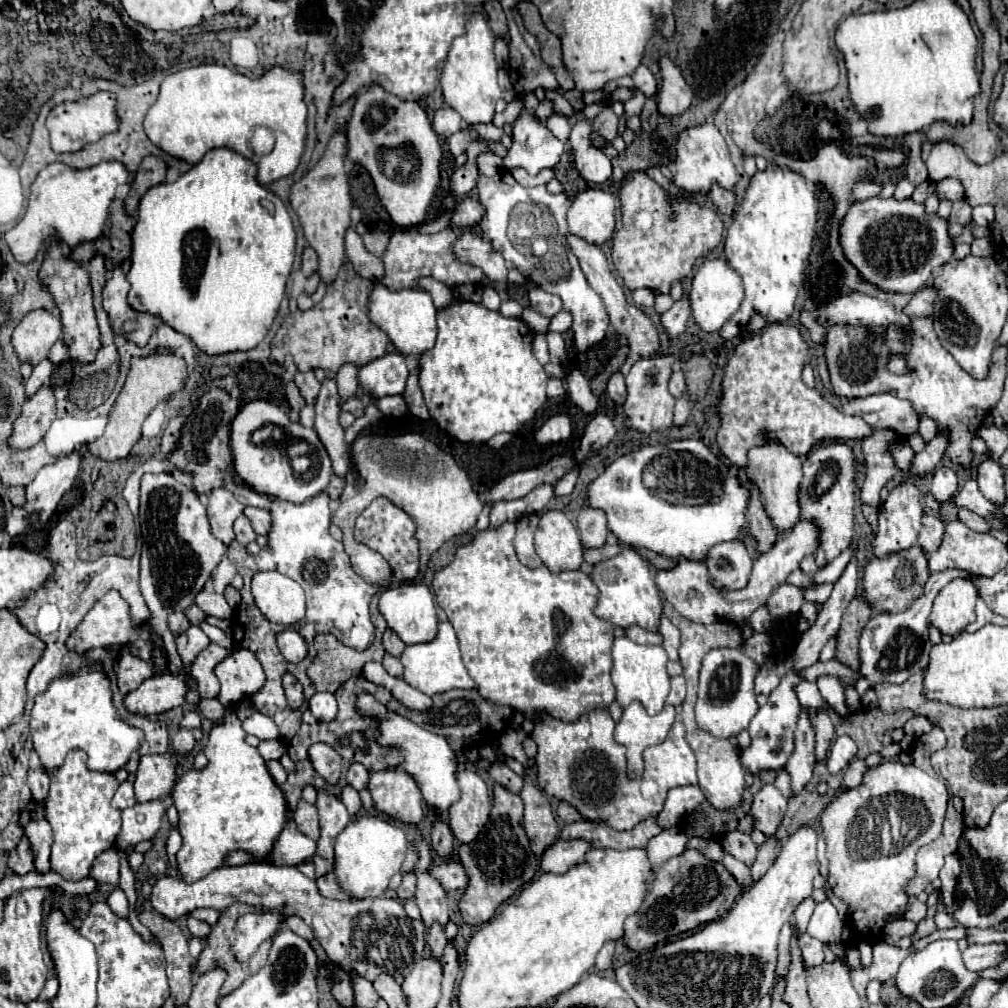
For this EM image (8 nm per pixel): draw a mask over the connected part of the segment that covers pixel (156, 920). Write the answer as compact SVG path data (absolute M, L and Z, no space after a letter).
M139 912L139 920L157 936L165 952L167 980L175 1006L187 1004L193 988L193 978L191 978L191 956L185 934L173 920L157 912Z

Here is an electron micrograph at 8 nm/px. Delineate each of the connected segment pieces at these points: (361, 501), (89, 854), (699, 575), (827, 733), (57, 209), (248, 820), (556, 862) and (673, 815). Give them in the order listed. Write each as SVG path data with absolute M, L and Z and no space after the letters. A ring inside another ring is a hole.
M421 434L401 436L359 436L351 446L353 462L365 480L365 486L351 500L345 500L333 514L333 524L343 530L343 544L353 546L353 524L357 516L373 502L373 498L387 498L415 520L415 538L419 540L419 570L425 570L431 554L447 540L465 534L475 526L483 510L483 502L473 492L471 482L455 460L439 450Z
M81 750L69 752L63 766L51 774L51 788L45 802L45 812L55 834L51 870L61 874L65 880L87 878L95 856L113 848L121 830L121 812L111 808L111 798L117 786L119 782L113 774L85 770L85 752Z
M799 520L795 524L795 528L783 536L777 538L775 546L761 554L755 564L753 564L753 572L749 578L749 584L745 586L745 590L713 590L713 584L709 582L709 572L705 570L703 562L691 562L691 560L679 560L677 566L673 570L657 570L655 572L655 584L659 588L659 592L663 594L663 598L685 618L689 618L691 622L699 622L699 624L713 624L719 620L729 620L733 624L741 624L743 620L747 620L751 616L751 612L759 606L763 606L769 598L769 594L787 580L787 576L799 568L799 562L805 556L815 554L817 546L819 546L819 526L813 524L811 520Z
M813 712L811 722L813 722L815 734L817 734L815 756L817 756L817 762L823 762L823 760L827 758L829 744L831 744L831 740L835 738L835 726L833 726L833 722L829 720L829 716L827 716L825 712Z
M53 162L37 174L35 182L31 184L29 208L23 220L7 230L3 240L11 248L15 260L21 264L33 262L47 238L57 244L67 244L69 248L77 248L83 242L95 242L103 234L109 204L117 186L127 184L127 180L129 172L121 162L101 162L85 170L75 170L63 162ZM47 228L51 228L49 236L45 236Z
M227 710L225 724L213 726L203 752L209 760L207 768L201 772L189 770L171 792L179 810L179 832L183 838L177 864L181 878L187 882L221 868L221 858L229 850L253 850L257 858L269 854L269 846L281 834L287 814L281 788L271 778L259 752L245 742L245 730L233 710Z
M559 840L541 858L543 872L565 874L569 868L585 862L585 854L591 850L591 842L587 840Z
M683 786L683 788L671 788L667 792L663 810L657 814L657 824L665 830L665 828L673 828L677 826L677 822L693 812L693 808L703 802L703 794L697 786Z

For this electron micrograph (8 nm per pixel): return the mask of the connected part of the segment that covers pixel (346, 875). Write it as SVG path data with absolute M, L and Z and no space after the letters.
M359 816L355 818L335 842L335 876L339 886L351 898L367 898L367 896L383 896L391 876L401 870L405 860L407 838L403 830L395 822L387 822L377 816Z

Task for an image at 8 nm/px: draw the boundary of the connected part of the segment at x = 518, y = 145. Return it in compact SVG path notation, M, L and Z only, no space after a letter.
M523 110L513 124L513 146L503 160L505 168L525 168L529 174L539 174L545 168L555 168L565 144L557 140L549 128L535 118L535 114Z

